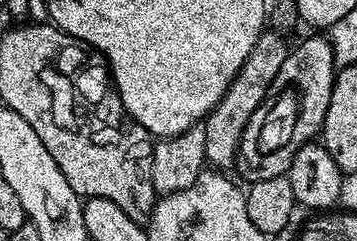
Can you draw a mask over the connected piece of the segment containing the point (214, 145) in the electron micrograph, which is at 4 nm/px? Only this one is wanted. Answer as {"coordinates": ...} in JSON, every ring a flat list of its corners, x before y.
{"coordinates":[[263,31,256,39,256,47,252,47,252,55,240,67,236,79,228,87,228,91,216,103,216,107,207,115,204,122,204,147,206,148,207,162,215,170,226,171,230,164,235,164,242,148,242,137,246,133,246,127,254,117,256,107,262,105,262,101,270,93,272,83,276,75,280,75,280,67,284,63,288,52,286,37,278,31]]}

